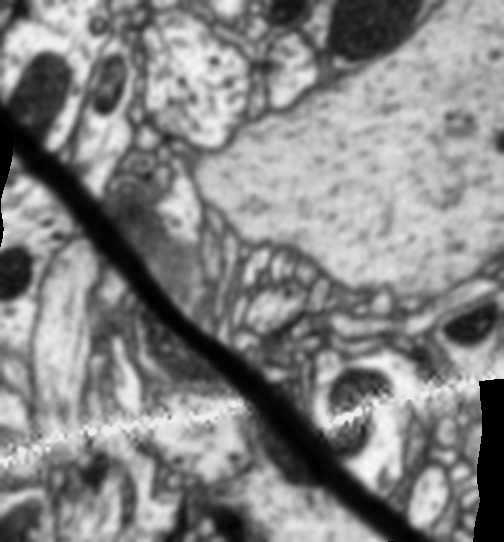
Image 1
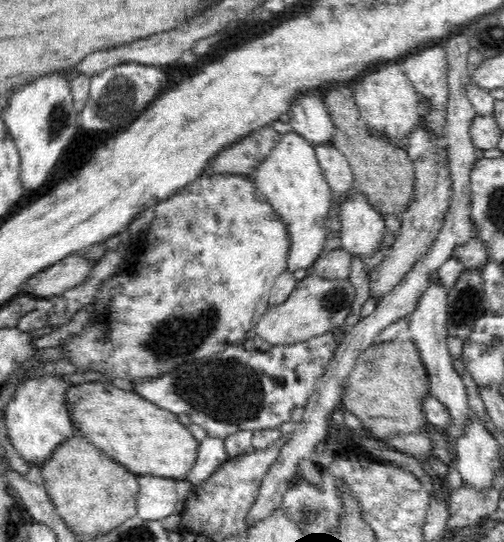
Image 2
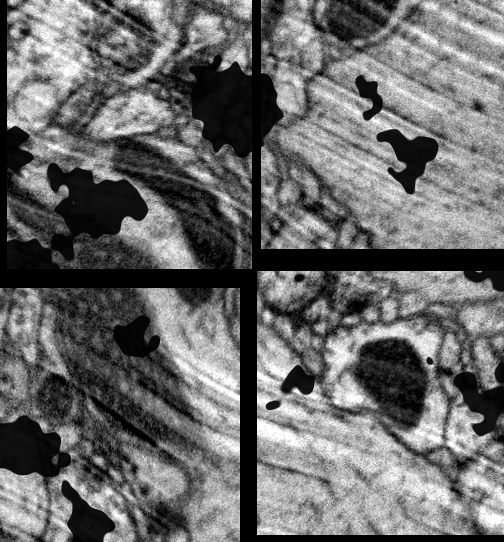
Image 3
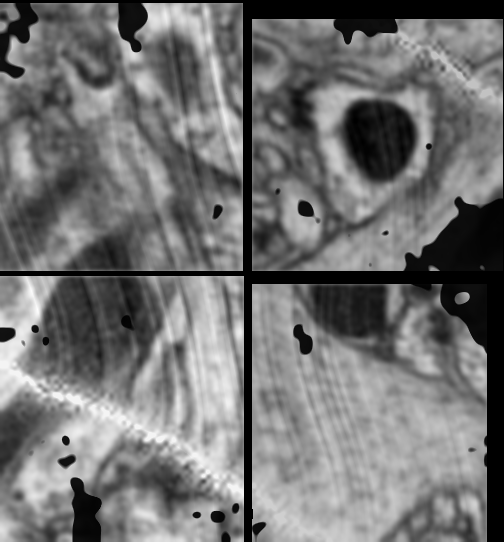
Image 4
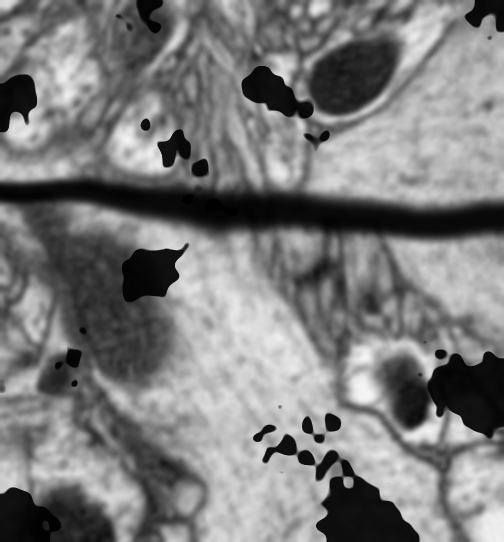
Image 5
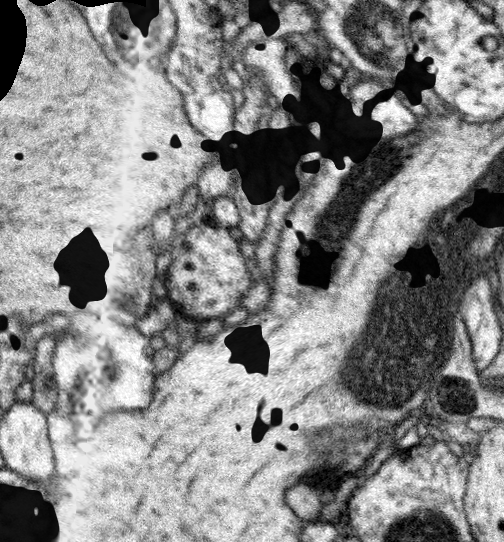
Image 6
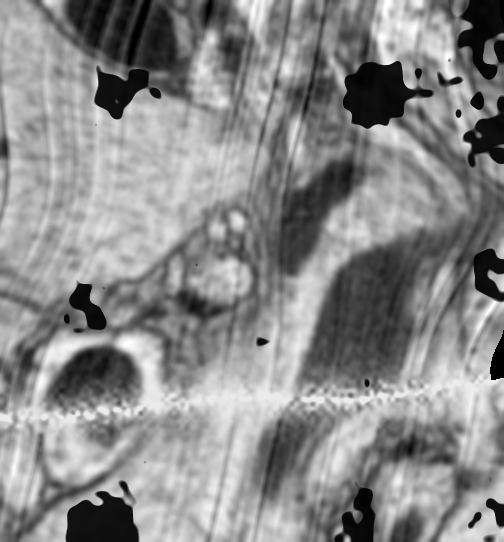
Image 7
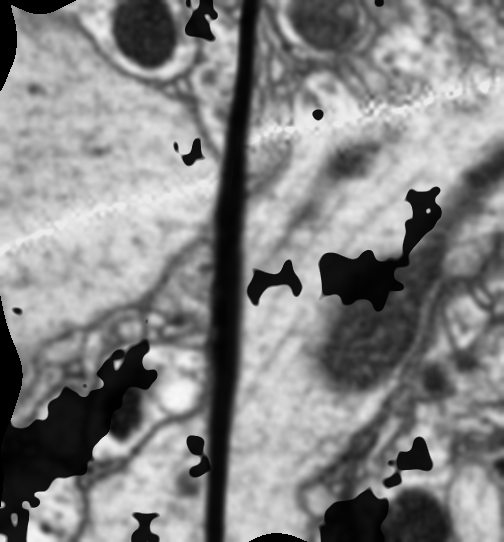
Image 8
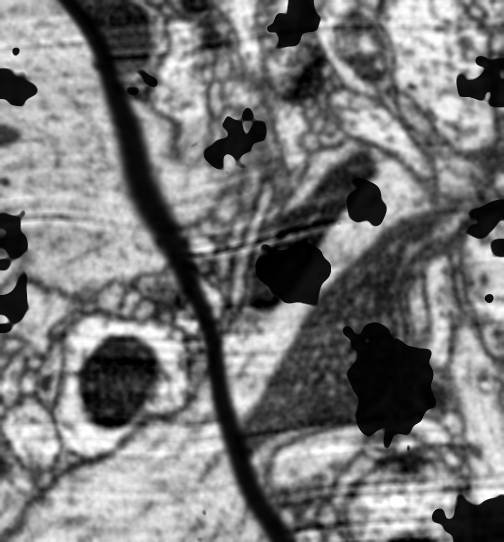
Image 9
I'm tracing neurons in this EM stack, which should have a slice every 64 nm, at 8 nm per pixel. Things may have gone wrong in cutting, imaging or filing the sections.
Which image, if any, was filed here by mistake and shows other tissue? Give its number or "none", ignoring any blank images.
2

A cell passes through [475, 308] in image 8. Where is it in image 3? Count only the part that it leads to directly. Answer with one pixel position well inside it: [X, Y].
[27, 299]

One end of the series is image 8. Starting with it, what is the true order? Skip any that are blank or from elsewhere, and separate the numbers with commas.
8, 5, 6, 3, 9, 7, 4, 1

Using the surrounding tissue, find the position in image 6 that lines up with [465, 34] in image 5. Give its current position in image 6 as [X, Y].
[72, 26]

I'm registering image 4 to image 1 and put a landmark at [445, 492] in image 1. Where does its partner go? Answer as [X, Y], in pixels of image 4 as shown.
[284, 219]

